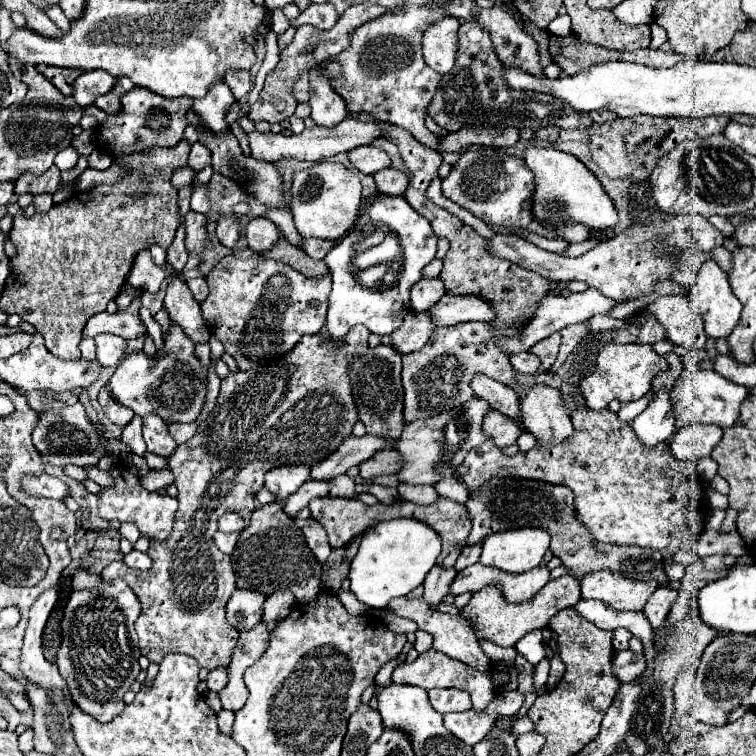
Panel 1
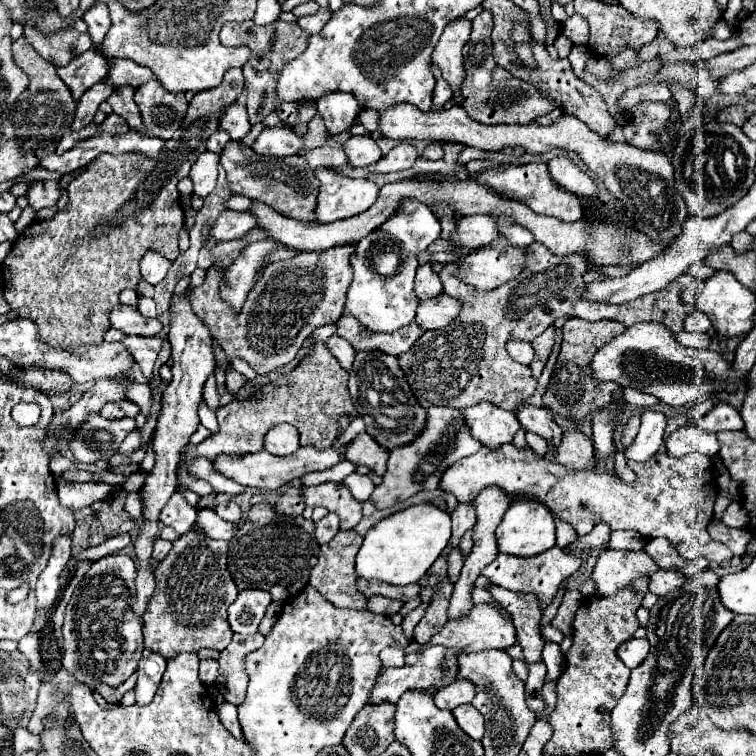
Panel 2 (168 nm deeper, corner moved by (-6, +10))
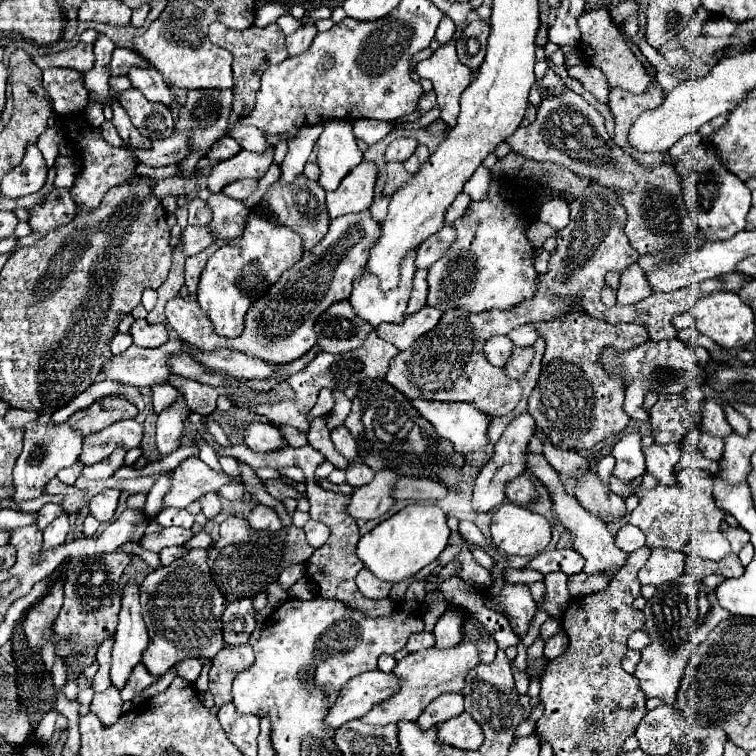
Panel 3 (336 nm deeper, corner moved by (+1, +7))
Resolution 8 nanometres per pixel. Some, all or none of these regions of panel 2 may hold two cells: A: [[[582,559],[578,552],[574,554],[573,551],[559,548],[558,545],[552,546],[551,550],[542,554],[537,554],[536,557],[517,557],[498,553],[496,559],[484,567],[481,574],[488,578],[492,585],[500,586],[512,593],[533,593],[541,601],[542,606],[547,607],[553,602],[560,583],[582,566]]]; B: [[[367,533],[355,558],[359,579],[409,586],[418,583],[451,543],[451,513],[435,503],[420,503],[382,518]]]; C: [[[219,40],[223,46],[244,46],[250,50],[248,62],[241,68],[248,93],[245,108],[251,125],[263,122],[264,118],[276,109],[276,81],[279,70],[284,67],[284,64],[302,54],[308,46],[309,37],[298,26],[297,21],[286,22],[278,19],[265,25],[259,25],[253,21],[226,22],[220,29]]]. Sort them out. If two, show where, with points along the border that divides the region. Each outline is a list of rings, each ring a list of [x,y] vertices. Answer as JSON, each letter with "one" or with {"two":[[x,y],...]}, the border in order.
{"A":"one","B":"one","C":"one"}

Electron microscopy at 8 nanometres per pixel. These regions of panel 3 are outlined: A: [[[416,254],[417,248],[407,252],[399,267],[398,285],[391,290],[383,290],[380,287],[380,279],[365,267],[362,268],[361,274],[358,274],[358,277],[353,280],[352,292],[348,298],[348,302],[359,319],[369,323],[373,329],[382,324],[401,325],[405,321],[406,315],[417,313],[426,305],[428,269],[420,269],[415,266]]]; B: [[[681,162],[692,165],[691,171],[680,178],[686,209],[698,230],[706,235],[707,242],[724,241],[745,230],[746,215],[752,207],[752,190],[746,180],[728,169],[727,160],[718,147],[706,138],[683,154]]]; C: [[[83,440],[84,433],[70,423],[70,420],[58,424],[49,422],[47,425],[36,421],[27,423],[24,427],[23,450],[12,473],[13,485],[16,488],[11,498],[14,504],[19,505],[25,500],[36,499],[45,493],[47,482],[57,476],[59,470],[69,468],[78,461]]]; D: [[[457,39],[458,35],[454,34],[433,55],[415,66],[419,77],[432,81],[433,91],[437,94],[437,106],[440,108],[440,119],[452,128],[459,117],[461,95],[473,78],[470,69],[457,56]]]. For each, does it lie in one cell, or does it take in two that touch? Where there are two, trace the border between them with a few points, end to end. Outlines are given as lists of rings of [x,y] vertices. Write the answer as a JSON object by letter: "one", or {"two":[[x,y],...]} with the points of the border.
{"A":{"two":[[418,268],[413,274],[410,294],[405,309],[406,314]]},"B":"one","C":"one","D":"one"}

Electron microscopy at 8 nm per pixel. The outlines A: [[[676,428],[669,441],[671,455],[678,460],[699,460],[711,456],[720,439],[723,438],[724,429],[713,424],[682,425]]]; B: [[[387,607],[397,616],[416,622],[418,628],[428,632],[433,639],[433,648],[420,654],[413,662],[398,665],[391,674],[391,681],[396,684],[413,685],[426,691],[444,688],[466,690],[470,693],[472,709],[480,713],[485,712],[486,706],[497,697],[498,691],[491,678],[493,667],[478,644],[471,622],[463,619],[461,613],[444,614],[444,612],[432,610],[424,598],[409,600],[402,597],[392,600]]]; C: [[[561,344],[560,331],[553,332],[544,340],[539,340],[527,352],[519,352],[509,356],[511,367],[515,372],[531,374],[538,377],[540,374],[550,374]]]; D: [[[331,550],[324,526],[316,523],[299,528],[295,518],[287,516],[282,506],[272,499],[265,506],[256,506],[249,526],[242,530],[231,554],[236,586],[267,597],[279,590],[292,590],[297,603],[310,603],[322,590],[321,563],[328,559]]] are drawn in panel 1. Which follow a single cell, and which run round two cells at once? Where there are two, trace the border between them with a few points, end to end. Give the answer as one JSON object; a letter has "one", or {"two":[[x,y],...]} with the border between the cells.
{"A":"one","B":{"two":[[433,647],[479,670],[491,669]]},"C":{"two":[[529,351],[539,359],[542,368],[550,369]]},"D":{"two":[[301,528],[305,543],[320,563]]}}

